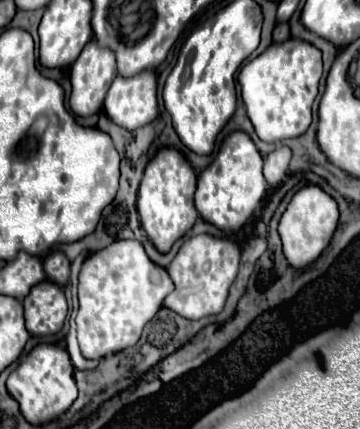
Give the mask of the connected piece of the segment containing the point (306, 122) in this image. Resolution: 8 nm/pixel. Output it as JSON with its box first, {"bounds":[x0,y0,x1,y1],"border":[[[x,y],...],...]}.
{"bounds":[239,39,323,143],"border":[[[289,39],[285,43],[269,45],[259,57],[243,65],[239,71],[241,97],[255,133],[265,143],[299,137],[311,125],[313,101],[319,93],[319,79],[323,73],[321,51],[307,41]]]}

